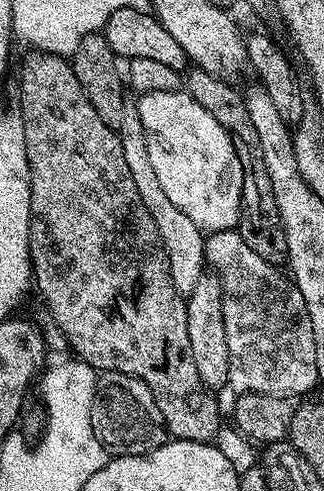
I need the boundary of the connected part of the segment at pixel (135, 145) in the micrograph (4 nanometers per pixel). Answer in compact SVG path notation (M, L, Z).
M127 103L124 109L125 119L121 119L121 127L117 130L121 139L121 151L125 151L125 163L129 163L129 175L133 175L133 183L137 183L137 195L141 195L141 203L145 203L145 211L153 215L157 235L161 239L169 263L169 275L173 279L173 287L180 295L186 295L193 291L197 279L205 272L203 255L205 233L197 223L193 223L193 219L189 219L189 215L185 215L185 211L173 207L171 200L165 196L165 191L161 191L161 183L149 163L149 149L145 143L138 108L134 104Z

